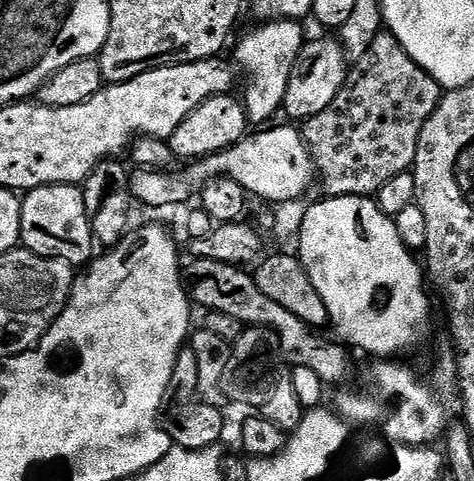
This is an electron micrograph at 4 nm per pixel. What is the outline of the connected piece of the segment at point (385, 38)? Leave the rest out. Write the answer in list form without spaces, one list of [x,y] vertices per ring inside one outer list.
[[[382,31],[375,39],[375,43],[371,43],[371,47],[367,47],[367,55],[363,55],[363,59],[356,61],[350,68],[349,75],[345,78],[345,85],[339,91],[339,95],[335,95],[333,106],[327,111],[319,111],[319,115],[315,115],[304,122],[303,136],[305,138],[305,146],[309,148],[309,153],[313,157],[313,168],[316,176],[319,178],[319,189],[321,185],[322,194],[325,197],[372,198],[379,191],[379,187],[383,187],[383,183],[388,183],[389,180],[395,179],[395,175],[410,172],[413,167],[413,160],[417,154],[417,148],[419,147],[419,135],[423,131],[427,119],[436,111],[442,96],[441,84],[430,73],[423,71],[423,67],[419,67],[419,63],[415,63],[415,59],[411,59],[411,55],[407,55],[407,51],[403,51],[403,47],[394,39],[392,33]]]

